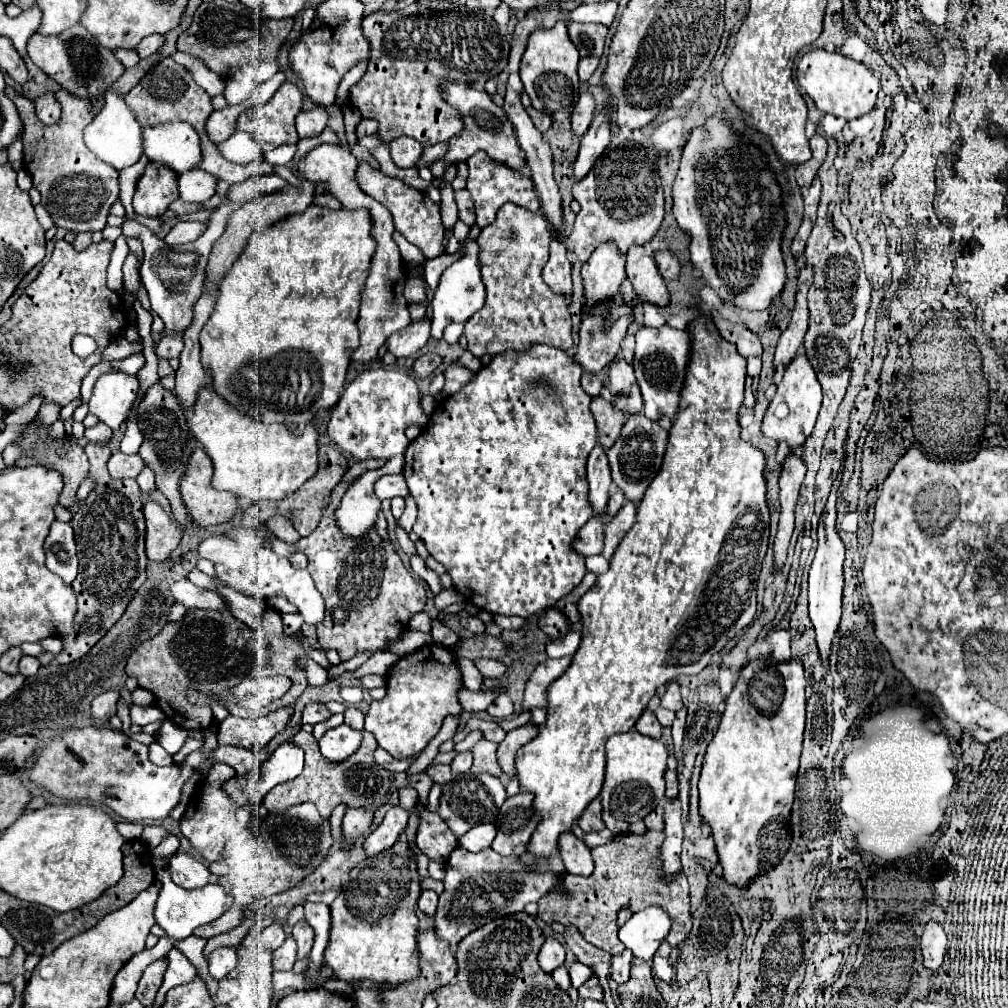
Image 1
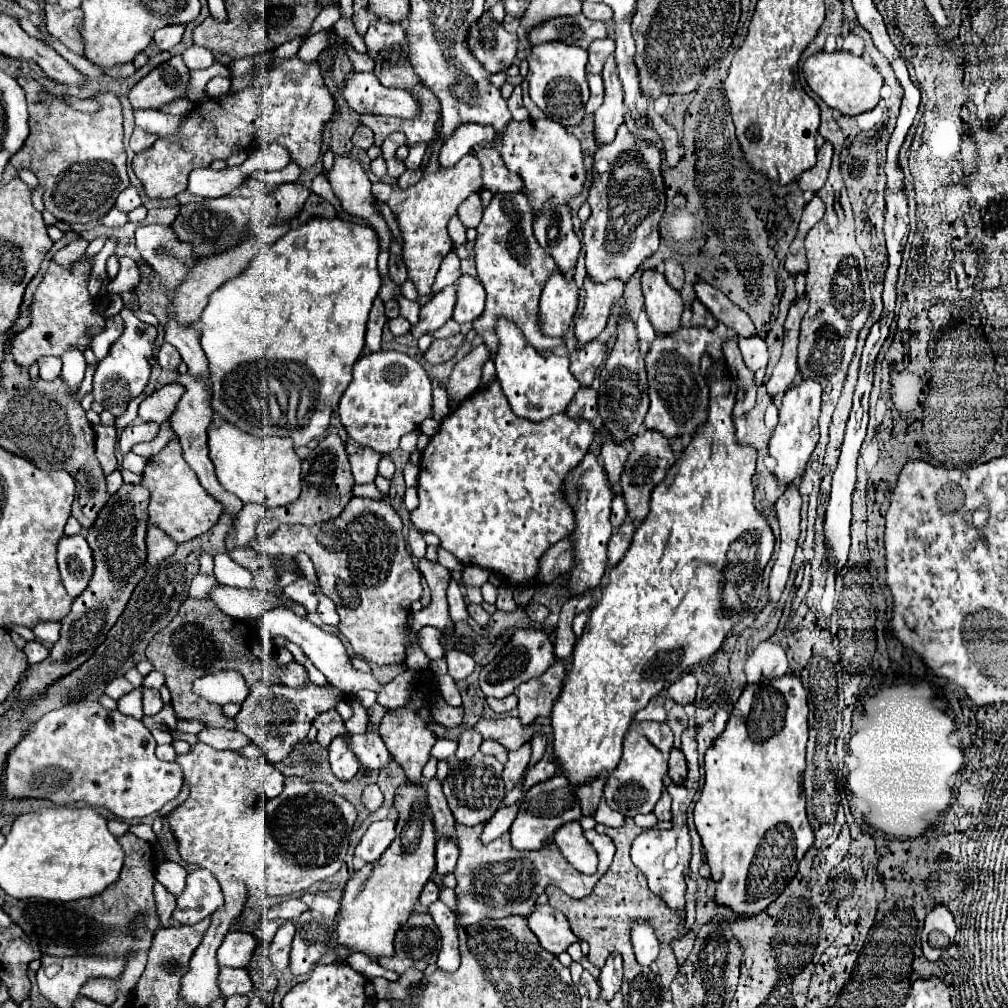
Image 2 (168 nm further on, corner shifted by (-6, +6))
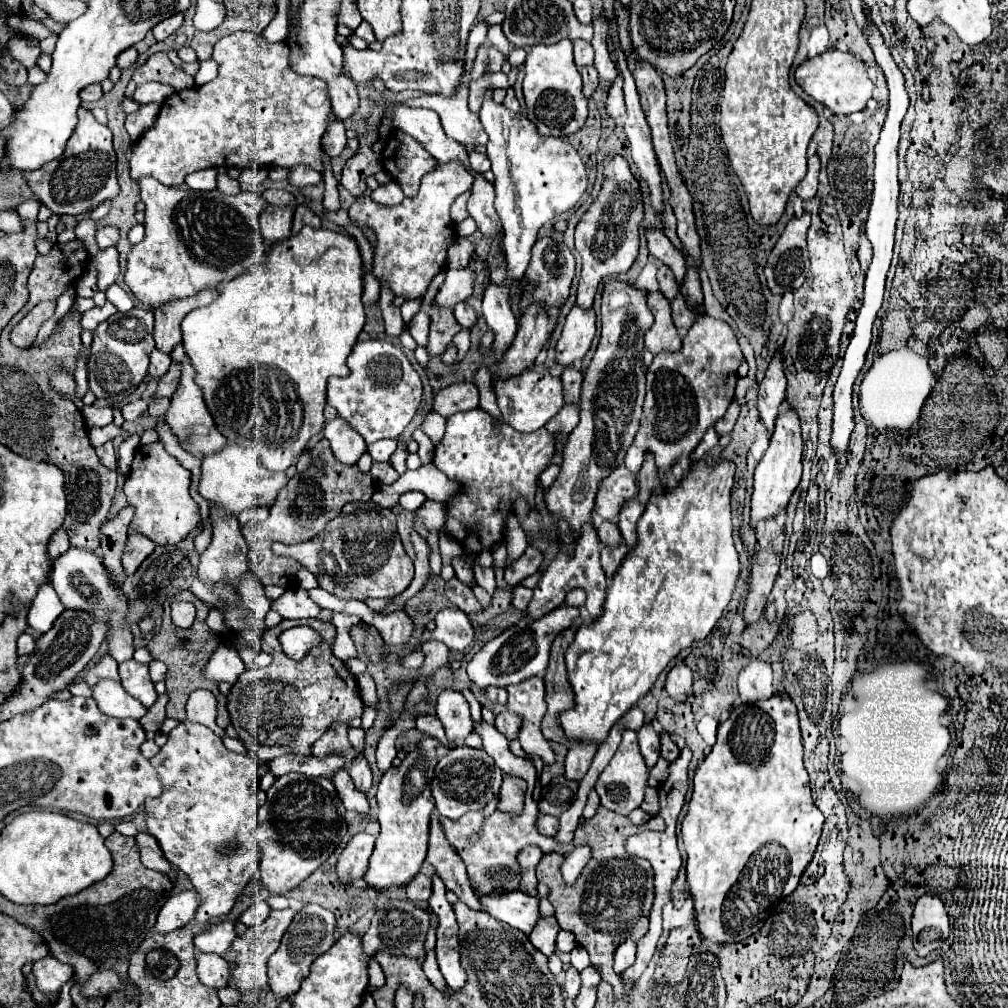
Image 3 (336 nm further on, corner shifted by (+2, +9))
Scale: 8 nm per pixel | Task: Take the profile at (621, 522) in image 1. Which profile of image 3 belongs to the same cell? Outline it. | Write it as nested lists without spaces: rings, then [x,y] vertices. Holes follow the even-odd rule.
[[[625,544],[617,546],[617,548],[603,548],[601,550],[601,566],[605,570],[605,576],[611,580],[613,574],[617,572],[617,566],[621,566],[621,562],[625,560],[625,554],[629,552],[629,548]]]

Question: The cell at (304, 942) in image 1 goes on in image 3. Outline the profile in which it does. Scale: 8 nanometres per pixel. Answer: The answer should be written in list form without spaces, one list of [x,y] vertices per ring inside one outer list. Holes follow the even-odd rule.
[[[307,904],[303,906],[297,916],[293,918],[291,926],[287,928],[281,946],[277,952],[269,958],[267,976],[269,976],[269,988],[277,998],[291,998],[301,988],[301,982],[305,976],[309,976],[309,968],[335,944],[335,916],[333,912],[321,908],[319,904]]]

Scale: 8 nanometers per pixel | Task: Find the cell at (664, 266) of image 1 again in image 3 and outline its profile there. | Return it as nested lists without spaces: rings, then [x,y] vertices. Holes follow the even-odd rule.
[[[661,266],[661,268],[659,268],[657,280],[659,280],[659,288],[661,288],[663,296],[665,296],[667,300],[673,300],[673,298],[677,296],[677,292],[679,292],[679,284],[677,284],[673,272],[669,270],[669,266]]]

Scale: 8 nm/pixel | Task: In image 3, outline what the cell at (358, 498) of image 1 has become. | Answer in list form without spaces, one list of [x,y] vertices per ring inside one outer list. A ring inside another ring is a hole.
[[[335,416],[325,424],[323,436],[333,446],[335,458],[343,464],[355,464],[367,450],[367,444],[361,434],[357,434],[341,416]]]

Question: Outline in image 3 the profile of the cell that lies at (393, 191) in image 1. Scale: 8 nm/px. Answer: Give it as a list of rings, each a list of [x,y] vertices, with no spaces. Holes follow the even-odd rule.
[[[449,162],[449,164],[437,166],[433,172],[425,174],[425,178],[421,180],[419,194],[415,198],[405,198],[397,206],[381,206],[367,196],[361,196],[353,202],[353,206],[349,208],[349,218],[359,228],[373,230],[375,238],[377,238],[377,244],[373,248],[373,276],[381,284],[387,282],[387,286],[391,288],[391,292],[395,296],[403,296],[405,300],[421,298],[427,292],[427,286],[433,280],[433,276],[439,274],[445,268],[447,248],[453,246],[455,240],[457,240],[455,226],[451,222],[451,216],[449,216],[449,208],[459,194],[463,194],[471,188],[471,184],[473,184],[473,176],[469,174],[469,170],[465,170],[459,162]]]

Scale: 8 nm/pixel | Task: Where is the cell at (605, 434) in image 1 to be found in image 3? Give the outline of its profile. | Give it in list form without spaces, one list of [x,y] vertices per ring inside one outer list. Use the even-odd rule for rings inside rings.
[[[619,466],[609,474],[597,492],[595,498],[595,512],[613,524],[617,524],[617,516],[625,500],[637,496],[637,476],[631,474],[625,466]]]

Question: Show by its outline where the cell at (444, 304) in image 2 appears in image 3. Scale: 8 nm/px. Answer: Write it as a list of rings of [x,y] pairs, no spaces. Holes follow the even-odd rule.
[[[459,268],[459,270],[449,270],[445,284],[437,292],[433,304],[437,306],[455,306],[457,302],[463,302],[471,296],[475,286],[475,272],[471,268]]]

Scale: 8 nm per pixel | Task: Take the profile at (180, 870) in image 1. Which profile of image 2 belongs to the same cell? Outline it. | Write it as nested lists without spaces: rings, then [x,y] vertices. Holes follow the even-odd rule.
[[[193,869],[187,875],[187,887],[177,899],[173,919],[183,925],[193,925],[213,915],[223,905],[223,893],[219,881],[207,869]]]

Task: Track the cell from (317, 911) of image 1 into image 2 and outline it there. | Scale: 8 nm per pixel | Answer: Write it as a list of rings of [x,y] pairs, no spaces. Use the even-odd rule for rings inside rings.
[[[291,897],[287,901],[281,901],[281,903],[273,905],[267,911],[265,919],[277,919],[277,917],[281,917],[281,919],[297,921],[300,915],[307,910],[307,905],[299,897]]]

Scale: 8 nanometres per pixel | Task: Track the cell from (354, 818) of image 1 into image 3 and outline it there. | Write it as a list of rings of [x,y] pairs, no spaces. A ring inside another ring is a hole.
[[[363,756],[353,758],[351,766],[349,766],[349,776],[353,778],[353,784],[357,790],[367,792],[371,786],[371,768],[367,764],[367,760]]]

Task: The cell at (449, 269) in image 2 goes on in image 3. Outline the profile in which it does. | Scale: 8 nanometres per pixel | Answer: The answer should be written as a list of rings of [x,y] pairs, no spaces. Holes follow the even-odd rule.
[[[419,298],[419,300],[407,300],[407,302],[403,302],[403,306],[401,306],[403,320],[409,322],[419,310],[421,310],[421,298]]]

